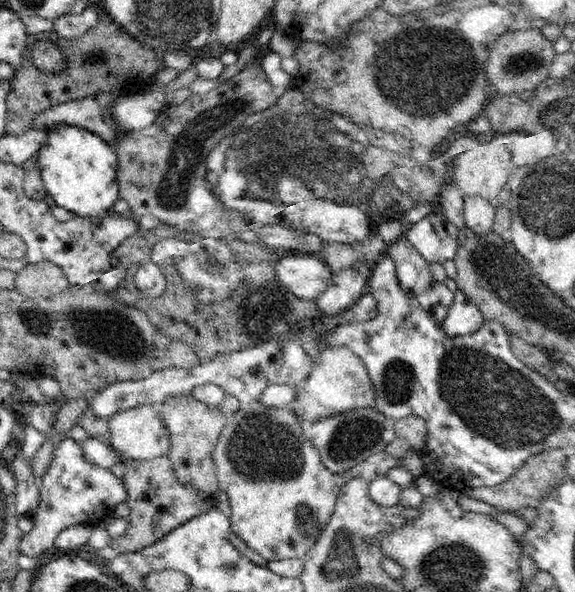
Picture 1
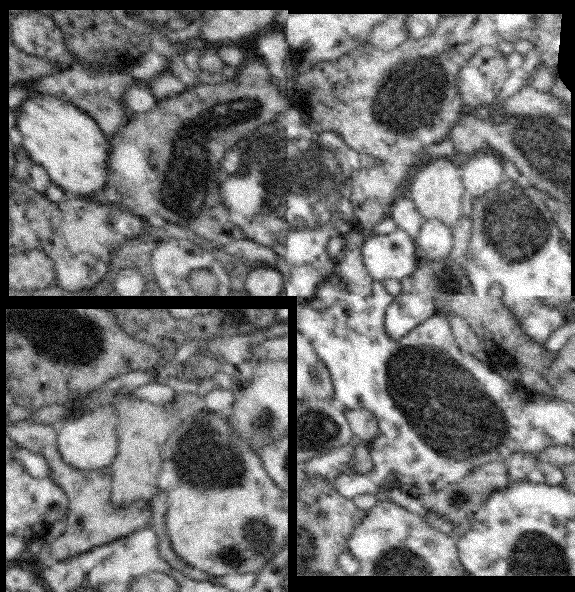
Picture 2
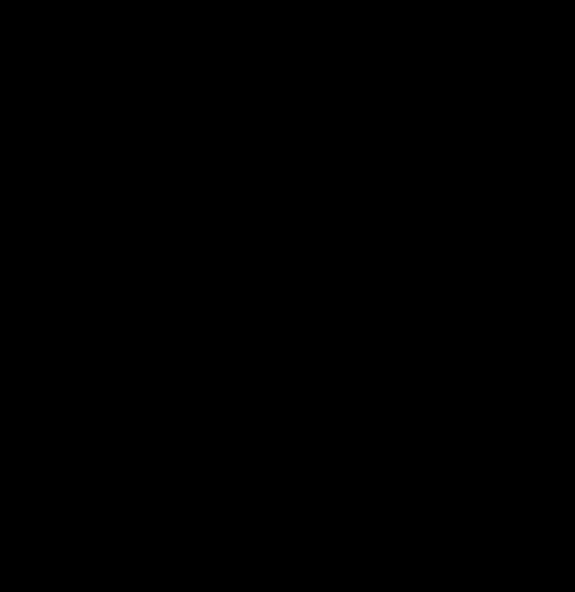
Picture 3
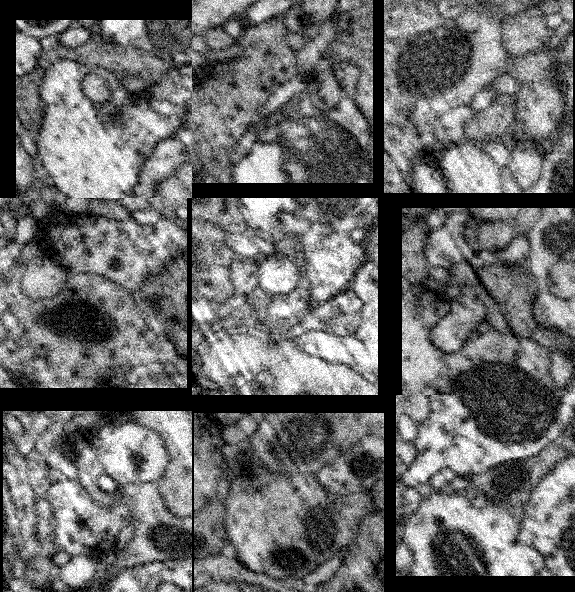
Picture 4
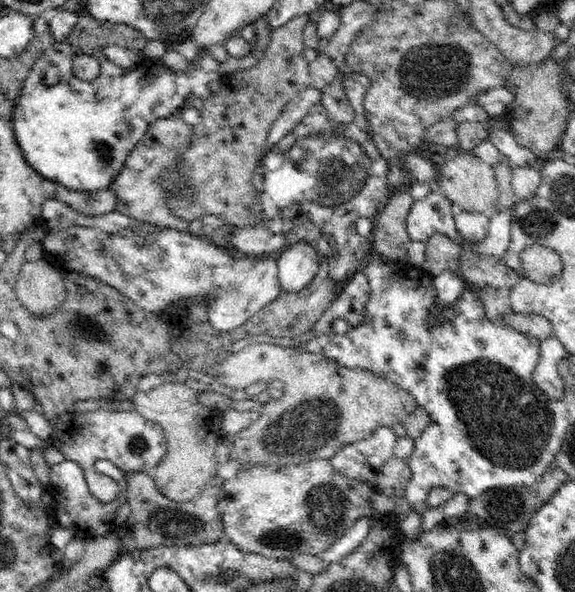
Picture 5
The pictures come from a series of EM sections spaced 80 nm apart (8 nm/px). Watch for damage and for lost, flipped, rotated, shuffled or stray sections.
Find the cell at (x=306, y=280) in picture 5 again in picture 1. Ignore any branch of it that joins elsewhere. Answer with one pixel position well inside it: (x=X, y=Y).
(x=306, y=275)

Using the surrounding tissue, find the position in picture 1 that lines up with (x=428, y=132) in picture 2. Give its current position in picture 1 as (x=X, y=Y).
(x=453, y=112)

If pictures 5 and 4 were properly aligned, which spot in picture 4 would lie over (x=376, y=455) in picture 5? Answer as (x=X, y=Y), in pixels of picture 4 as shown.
(x=367, y=473)

